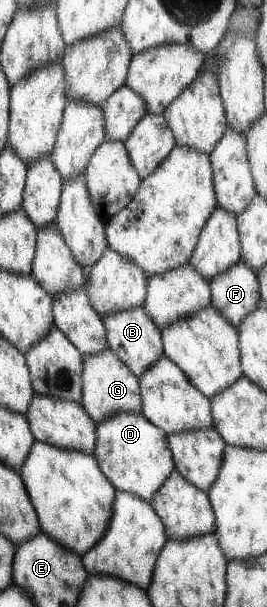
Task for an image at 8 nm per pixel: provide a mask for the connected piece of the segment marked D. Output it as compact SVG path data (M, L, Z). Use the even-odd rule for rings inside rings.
M117 413L96 424L94 456L116 490L149 502L175 468L173 453L167 446L167 433L152 425L144 414Z

